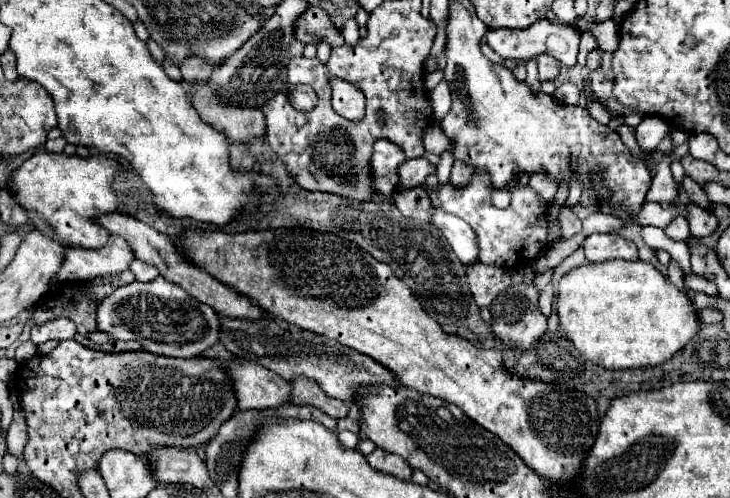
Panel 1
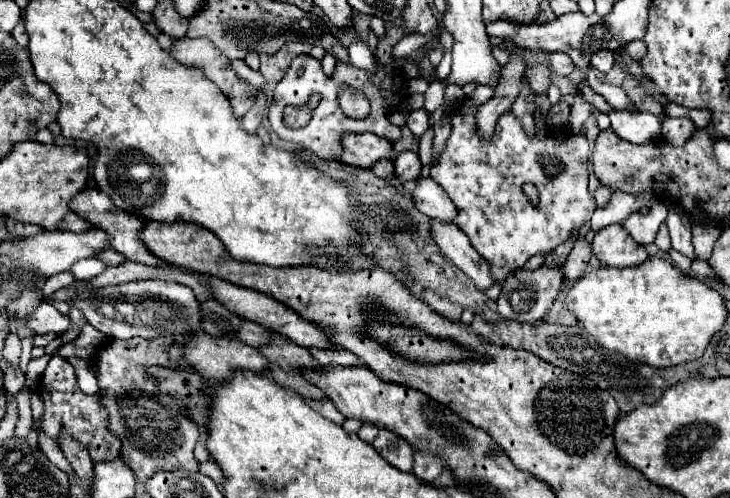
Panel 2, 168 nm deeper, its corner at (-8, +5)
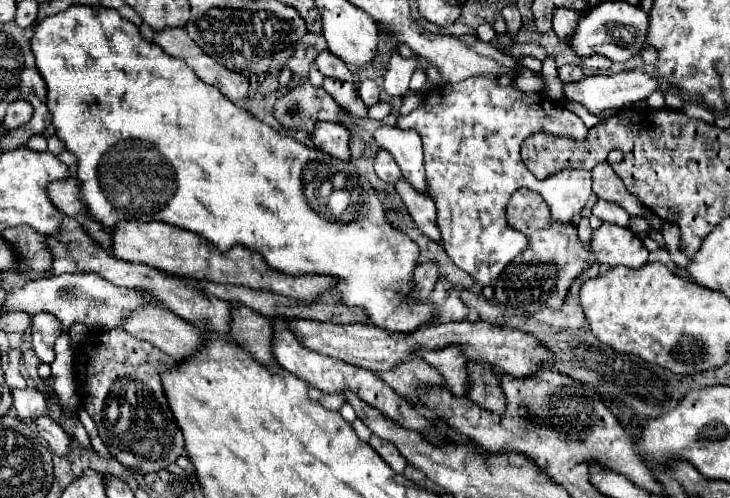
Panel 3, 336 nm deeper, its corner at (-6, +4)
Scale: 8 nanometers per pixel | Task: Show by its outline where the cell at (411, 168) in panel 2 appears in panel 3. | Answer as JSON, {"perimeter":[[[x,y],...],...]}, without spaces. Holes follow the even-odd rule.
{"perimeter":[[[382,149],[376,151],[376,155],[374,155],[374,171],[386,183],[396,183],[398,175],[402,175],[398,171],[398,165],[394,163],[392,155],[388,151],[382,151]]]}

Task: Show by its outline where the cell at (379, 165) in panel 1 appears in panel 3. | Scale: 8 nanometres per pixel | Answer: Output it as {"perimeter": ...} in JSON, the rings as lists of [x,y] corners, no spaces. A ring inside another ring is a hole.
{"perimeter":[[[318,121],[314,125],[314,131],[310,133],[310,139],[312,139],[316,149],[326,151],[332,157],[342,159],[342,161],[350,159],[350,149],[348,149],[350,135],[348,135],[348,131],[340,123]]]}

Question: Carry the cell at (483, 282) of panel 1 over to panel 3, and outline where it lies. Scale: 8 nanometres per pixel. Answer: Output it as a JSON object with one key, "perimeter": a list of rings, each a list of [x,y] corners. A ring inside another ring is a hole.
{"perimeter":[[[398,177],[396,193],[404,201],[408,213],[412,215],[412,219],[416,221],[420,231],[426,237],[430,237],[432,241],[438,241],[438,229],[436,229],[436,223],[434,223],[434,215],[436,215],[434,201],[428,195],[416,191],[404,177]]]}

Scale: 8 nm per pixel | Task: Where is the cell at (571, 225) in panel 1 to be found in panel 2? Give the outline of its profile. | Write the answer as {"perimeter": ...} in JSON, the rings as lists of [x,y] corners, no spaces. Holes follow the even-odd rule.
{"perimeter":[[[460,106],[452,112],[452,136],[448,138],[446,150],[442,152],[440,160],[430,168],[430,178],[442,186],[442,190],[452,198],[458,206],[460,214],[456,218],[456,226],[466,232],[472,246],[490,262],[492,274],[496,278],[506,278],[510,272],[524,266],[536,254],[550,254],[554,248],[564,244],[574,230],[580,230],[584,222],[590,220],[592,212],[596,210],[594,196],[588,192],[588,154],[590,146],[588,140],[582,136],[568,136],[568,144],[556,146],[552,138],[540,142],[538,138],[530,140],[522,128],[522,124],[510,114],[502,114],[496,122],[496,132],[490,142],[478,138],[474,132],[474,112],[468,116],[460,116]],[[540,156],[552,156],[562,162],[564,170],[556,176],[548,176],[544,166],[538,162]],[[524,184],[534,184],[538,188],[538,204],[530,204],[528,196],[522,192]]]}

